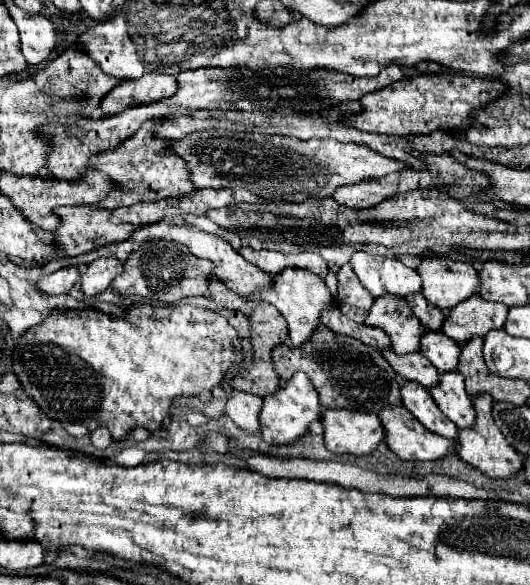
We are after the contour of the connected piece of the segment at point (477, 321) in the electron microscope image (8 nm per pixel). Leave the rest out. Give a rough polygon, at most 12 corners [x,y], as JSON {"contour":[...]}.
{"contour":[[475,293],[447,311],[441,331],[457,343],[503,329],[507,309]]}

